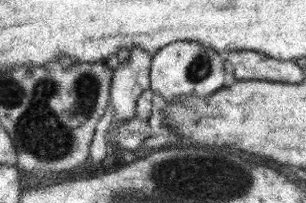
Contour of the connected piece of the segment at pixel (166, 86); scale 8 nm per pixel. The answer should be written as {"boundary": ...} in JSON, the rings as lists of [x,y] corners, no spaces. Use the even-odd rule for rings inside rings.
{"boundary":[[[175,41],[164,45],[151,60],[150,88],[166,102],[179,97],[209,97],[229,82],[223,68],[224,59],[224,55],[199,45],[197,41]]]}

